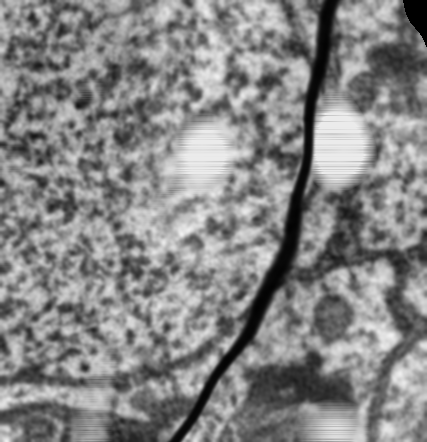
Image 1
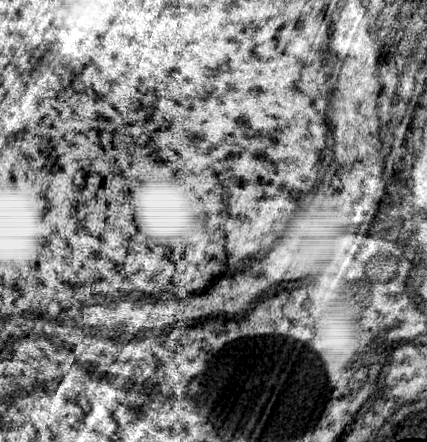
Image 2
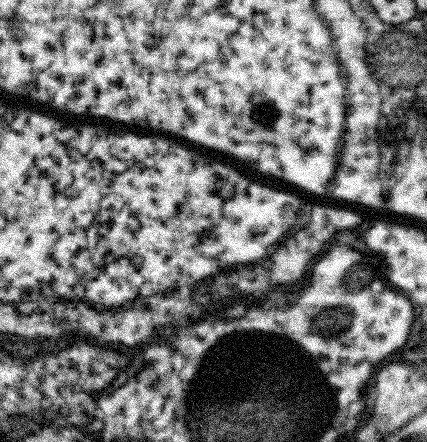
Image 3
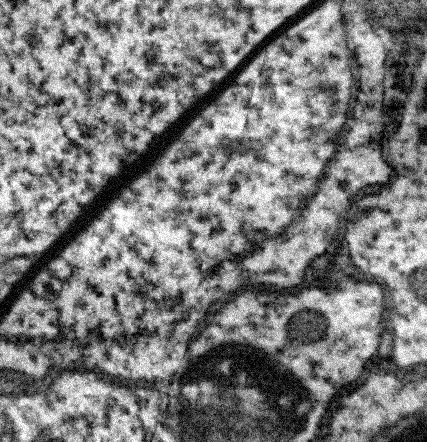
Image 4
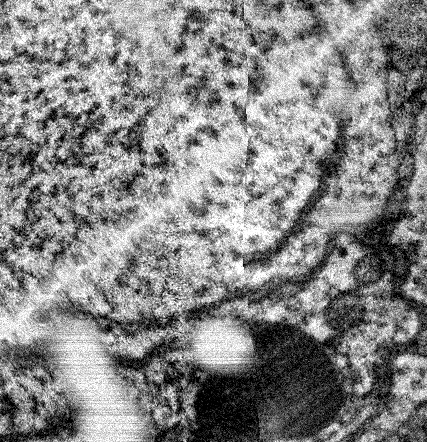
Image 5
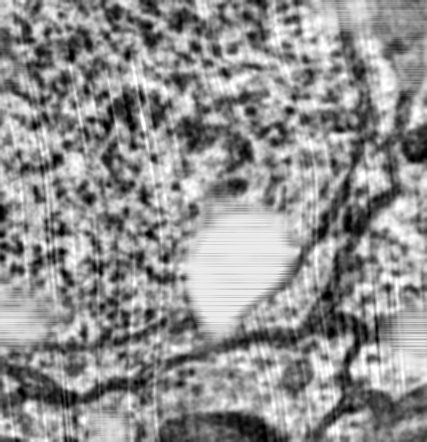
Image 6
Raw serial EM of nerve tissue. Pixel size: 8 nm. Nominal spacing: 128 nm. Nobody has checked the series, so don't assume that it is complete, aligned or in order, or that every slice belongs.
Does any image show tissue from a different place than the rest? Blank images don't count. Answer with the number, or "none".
none

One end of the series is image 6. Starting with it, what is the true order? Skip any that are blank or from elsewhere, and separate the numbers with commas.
6, 1, 4, 3, 5, 2

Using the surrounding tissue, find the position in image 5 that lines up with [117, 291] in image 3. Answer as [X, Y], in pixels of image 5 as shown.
[116, 318]

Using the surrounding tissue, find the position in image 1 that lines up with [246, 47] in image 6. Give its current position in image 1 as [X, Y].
[202, 29]

